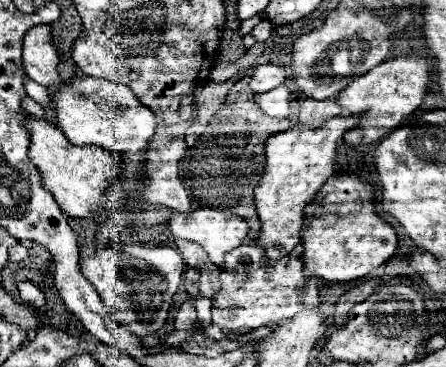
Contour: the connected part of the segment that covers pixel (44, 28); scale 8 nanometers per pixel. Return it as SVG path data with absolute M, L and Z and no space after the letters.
M40 24L30 28L23 43L24 69L26 75L48 87L60 87L62 77L58 75L58 53L52 45L51 29L48 24Z

